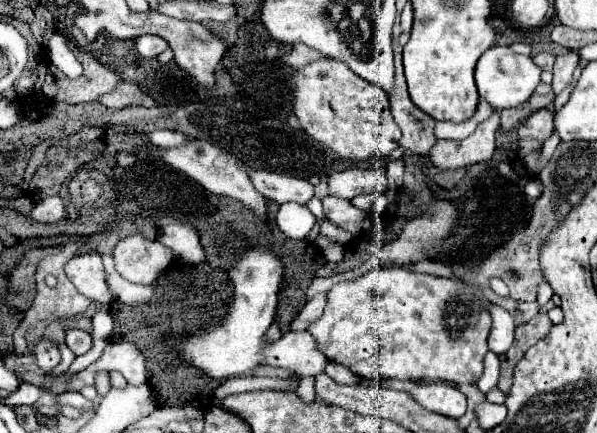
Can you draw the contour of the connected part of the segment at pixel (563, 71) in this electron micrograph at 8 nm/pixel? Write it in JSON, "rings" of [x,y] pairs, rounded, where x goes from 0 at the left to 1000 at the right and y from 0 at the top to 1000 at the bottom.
{"rings":[[[946,122],[936,127],[936,136],[930,141],[930,159],[926,159],[926,210],[930,219],[936,219],[943,206],[950,206],[960,187],[960,164],[970,145],[970,127],[966,122]]]}

